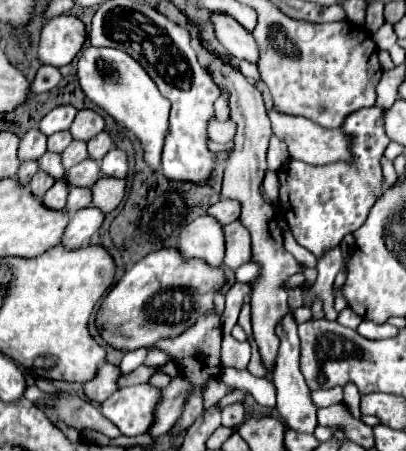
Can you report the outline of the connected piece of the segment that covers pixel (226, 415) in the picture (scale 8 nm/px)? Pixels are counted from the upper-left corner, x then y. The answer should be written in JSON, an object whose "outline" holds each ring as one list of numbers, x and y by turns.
{"outline":[[236,402,222,410,222,424,224,426,238,426,244,422,244,404]]}

